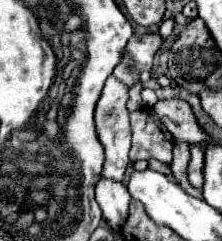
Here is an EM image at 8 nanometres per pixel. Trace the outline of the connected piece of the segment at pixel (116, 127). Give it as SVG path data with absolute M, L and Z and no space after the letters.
M110 75L106 79L104 89L102 89L102 95L100 95L98 103L96 103L94 125L96 125L98 139L100 139L102 147L104 147L104 155L106 155L102 175L104 177L110 177L114 181L122 181L124 179L126 165L130 163L130 159L128 159L128 151L130 151L130 123L128 123L126 103L128 103L128 85L124 85L114 75Z

